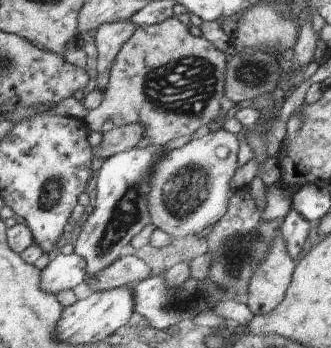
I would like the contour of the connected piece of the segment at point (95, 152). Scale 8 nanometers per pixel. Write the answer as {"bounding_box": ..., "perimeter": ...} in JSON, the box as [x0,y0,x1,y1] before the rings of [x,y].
{"bounding_box":[91,124,144,159],"perimeter":[[[141,124],[127,126],[114,126],[109,132],[104,133],[98,147],[92,148],[91,155],[94,158],[108,159],[111,155],[128,151],[140,143],[144,128]]]}

